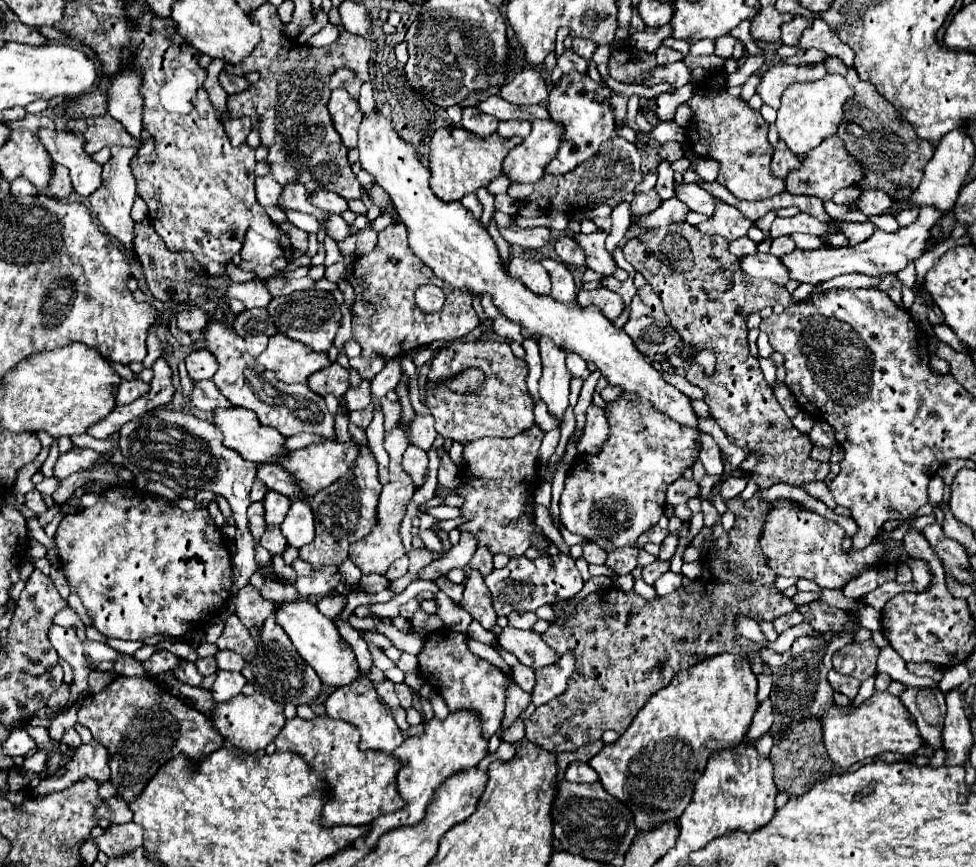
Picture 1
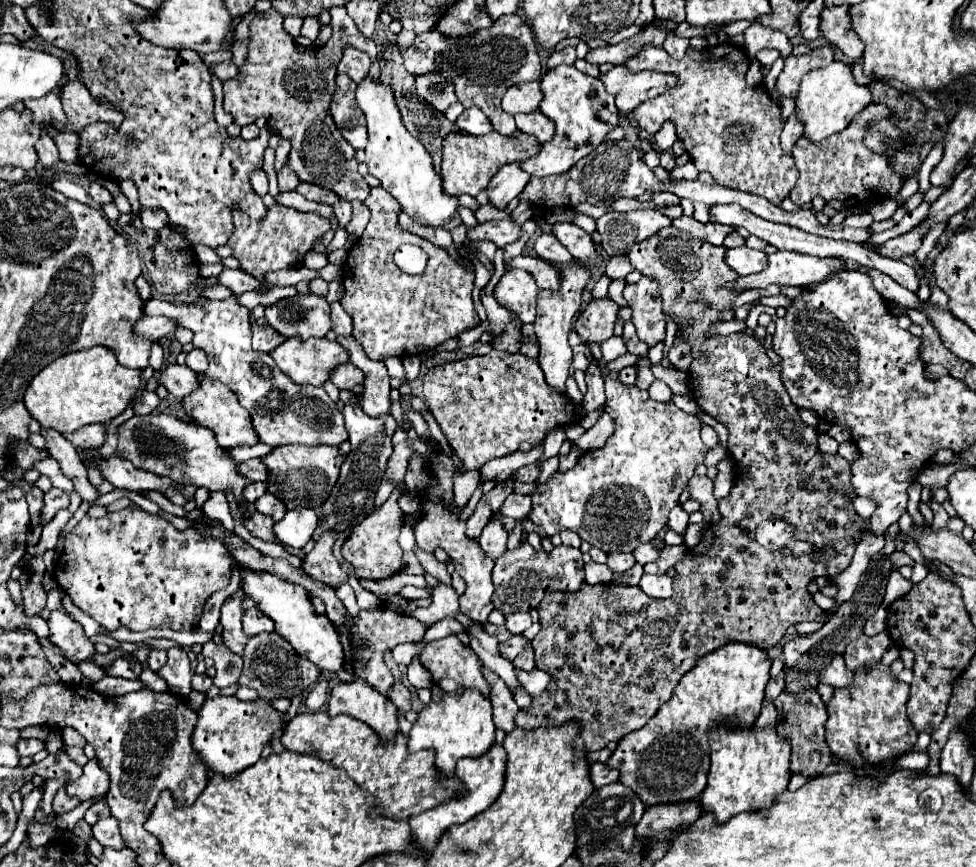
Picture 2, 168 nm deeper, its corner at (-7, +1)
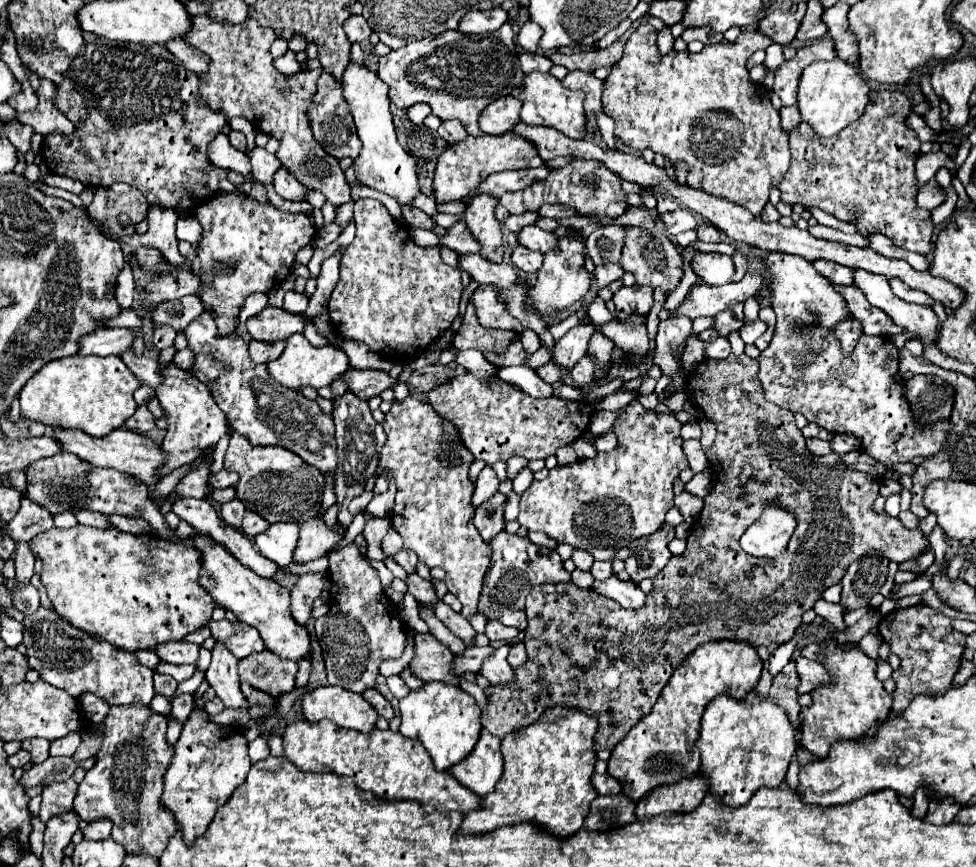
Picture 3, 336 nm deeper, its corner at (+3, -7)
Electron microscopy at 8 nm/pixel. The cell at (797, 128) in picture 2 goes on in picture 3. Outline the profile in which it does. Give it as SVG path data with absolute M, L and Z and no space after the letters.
M782 106L782 108L780 108L780 118L782 118L782 128L784 128L784 132L794 130L794 128L802 122L800 112L798 112L796 106Z

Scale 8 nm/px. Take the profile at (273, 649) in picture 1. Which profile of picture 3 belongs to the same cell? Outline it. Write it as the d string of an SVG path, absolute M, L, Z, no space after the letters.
M254 652L238 662L240 678L246 680L256 690L278 698L284 692L294 688L294 680L298 674L298 664L290 660L278 658L274 652Z

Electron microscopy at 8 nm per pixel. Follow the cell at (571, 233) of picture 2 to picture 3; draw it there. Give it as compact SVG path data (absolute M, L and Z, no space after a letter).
M526 226L522 228L522 232L518 234L518 242L530 250L538 250L538 252L554 252L554 248L558 248L558 236L554 232L546 232L538 226Z

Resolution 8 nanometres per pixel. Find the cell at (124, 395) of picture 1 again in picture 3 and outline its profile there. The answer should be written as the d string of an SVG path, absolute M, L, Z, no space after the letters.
M138 406L134 416L130 416L130 420L126 420L124 424L126 428L134 430L134 432L150 432L156 426L156 418L152 416L152 412L146 406Z

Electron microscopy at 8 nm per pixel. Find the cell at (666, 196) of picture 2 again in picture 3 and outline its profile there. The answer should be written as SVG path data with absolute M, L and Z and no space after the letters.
M676 210L676 212L666 212L666 214L660 214L660 220L664 222L666 230L676 236L684 230L694 230L698 224L696 224L696 218L688 212L688 210Z

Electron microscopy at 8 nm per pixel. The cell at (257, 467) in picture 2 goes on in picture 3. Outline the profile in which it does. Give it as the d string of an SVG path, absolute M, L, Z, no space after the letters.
M220 470L220 472L216 472L214 476L208 478L208 482L214 488L228 488L228 486L238 484L238 480L240 480L240 476L236 472L226 472L226 470Z

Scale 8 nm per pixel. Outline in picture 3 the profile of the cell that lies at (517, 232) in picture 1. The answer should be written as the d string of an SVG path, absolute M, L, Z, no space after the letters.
M462 220L448 228L448 234L440 238L440 244L452 248L456 254L478 254L478 248L482 248L478 240L470 236L470 230L466 228L466 224L462 224Z

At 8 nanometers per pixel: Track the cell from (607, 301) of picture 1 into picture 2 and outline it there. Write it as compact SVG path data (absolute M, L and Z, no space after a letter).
M592 300L576 318L574 330L584 344L602 344L614 334L614 322L620 306L612 300Z

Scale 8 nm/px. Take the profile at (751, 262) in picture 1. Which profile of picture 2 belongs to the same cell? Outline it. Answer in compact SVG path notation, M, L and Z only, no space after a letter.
M748 246L740 248L728 248L726 252L726 264L736 270L738 276L756 274L766 264L766 254L760 250L750 250Z

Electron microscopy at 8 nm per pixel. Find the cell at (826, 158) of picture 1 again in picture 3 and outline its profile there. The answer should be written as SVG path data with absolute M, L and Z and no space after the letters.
M884 92L882 104L870 102L860 120L830 140L822 140L806 122L800 122L790 132L792 164L778 186L782 202L820 208L838 220L856 224L862 236L880 232L900 248L928 254L934 226L930 212L916 206L914 162L920 156L920 140L906 126L910 108L910 100L902 92Z

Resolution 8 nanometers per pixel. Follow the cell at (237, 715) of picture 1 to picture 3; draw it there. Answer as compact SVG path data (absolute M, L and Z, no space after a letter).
M194 708L190 720L182 726L182 734L174 746L176 754L164 776L162 804L176 814L178 828L184 832L186 844L206 832L216 810L226 804L230 794L246 780L252 766L248 756L248 740L242 728L222 726L208 718L208 712Z

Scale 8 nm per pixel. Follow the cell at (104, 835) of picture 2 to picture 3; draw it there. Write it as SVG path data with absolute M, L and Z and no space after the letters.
M110 820L90 822L88 828L84 830L84 838L86 840L106 840L106 838L110 838L110 830L112 830Z

